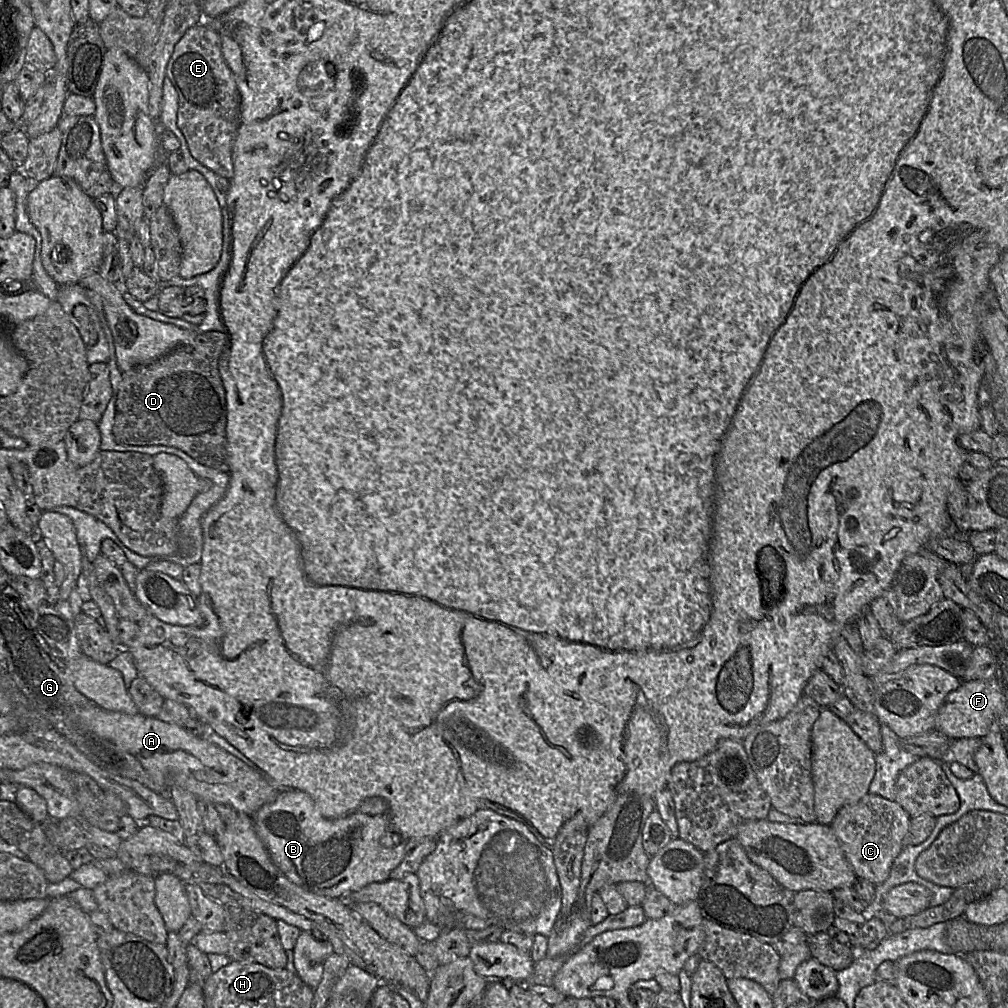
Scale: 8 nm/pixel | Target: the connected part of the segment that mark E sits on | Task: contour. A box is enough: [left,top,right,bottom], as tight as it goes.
[166,25,241,181]

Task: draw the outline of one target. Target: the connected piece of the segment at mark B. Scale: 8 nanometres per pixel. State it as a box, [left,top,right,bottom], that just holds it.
[252,787,423,898]

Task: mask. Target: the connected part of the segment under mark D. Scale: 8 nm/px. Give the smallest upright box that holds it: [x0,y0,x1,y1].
[113,331,230,473]

